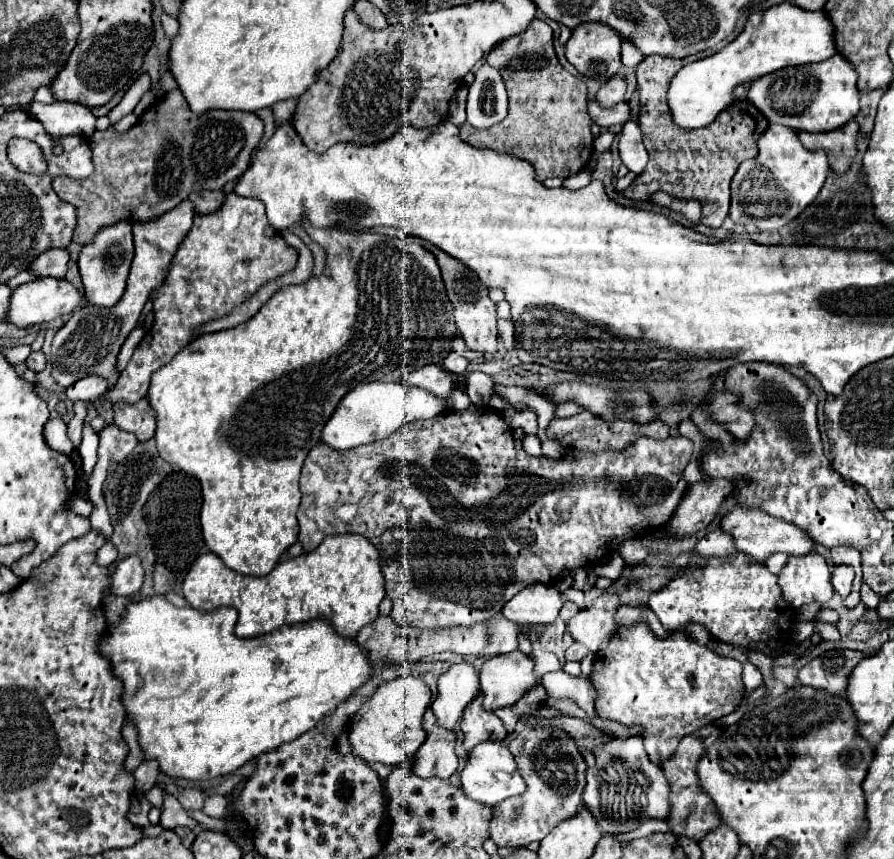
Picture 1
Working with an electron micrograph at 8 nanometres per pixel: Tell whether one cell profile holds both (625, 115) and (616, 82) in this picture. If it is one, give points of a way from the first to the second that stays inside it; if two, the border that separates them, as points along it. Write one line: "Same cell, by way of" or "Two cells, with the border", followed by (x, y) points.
Two cells, with the border (594, 98), (597, 100), (597, 103), (603, 109), (613, 108), (615, 107), (615, 105), (618, 105), (619, 103), (621, 103), (621, 101), (624, 100)

